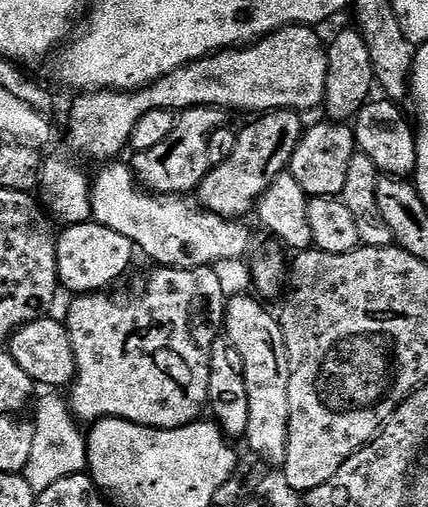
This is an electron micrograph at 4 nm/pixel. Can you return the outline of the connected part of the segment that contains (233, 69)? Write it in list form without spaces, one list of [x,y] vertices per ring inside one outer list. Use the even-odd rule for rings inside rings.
[[[284,26],[282,29],[258,39],[246,47],[220,50],[199,61],[189,62],[183,68],[161,77],[143,89],[134,91],[101,90],[78,95],[67,122],[67,146],[77,156],[89,156],[98,162],[118,159],[121,152],[128,149],[130,136],[135,125],[147,114],[155,110],[180,112],[197,106],[215,106],[218,109],[245,110],[259,114],[271,110],[295,109],[299,112],[317,109],[324,103],[326,94],[326,56],[328,49],[314,27]]]

